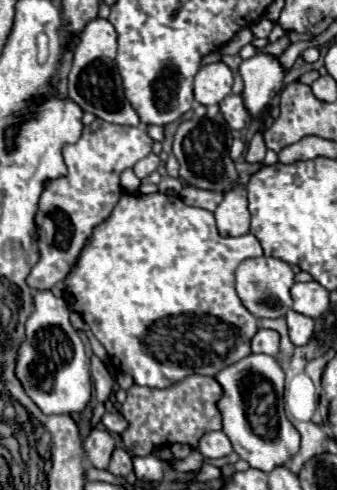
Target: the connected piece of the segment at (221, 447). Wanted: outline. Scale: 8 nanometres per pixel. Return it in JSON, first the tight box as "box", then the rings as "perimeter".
{"box":[198,432,234,458],"perimeter":[[[208,432],[206,436],[202,436],[198,450],[206,458],[224,458],[234,452],[234,448],[224,432]]]}

